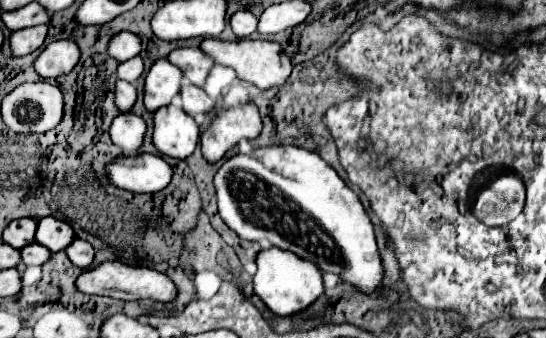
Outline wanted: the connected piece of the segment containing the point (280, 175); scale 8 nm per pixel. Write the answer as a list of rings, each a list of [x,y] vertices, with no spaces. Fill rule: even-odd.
[[[266,145],[248,155],[234,155],[222,163],[214,175],[218,213],[224,223],[242,239],[268,241],[274,247],[296,253],[316,263],[320,269],[336,273],[362,293],[374,293],[382,283],[382,263],[378,257],[374,227],[358,195],[338,177],[338,173],[314,151],[296,145]]]

